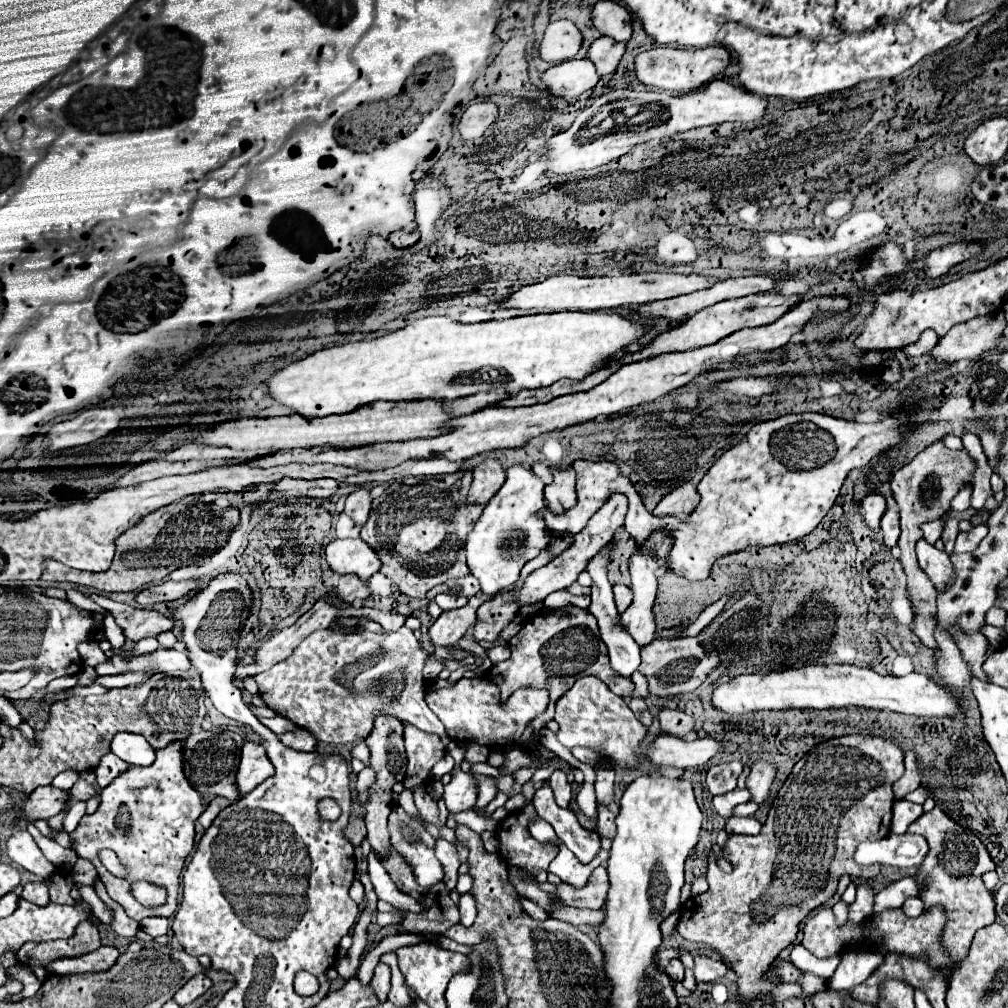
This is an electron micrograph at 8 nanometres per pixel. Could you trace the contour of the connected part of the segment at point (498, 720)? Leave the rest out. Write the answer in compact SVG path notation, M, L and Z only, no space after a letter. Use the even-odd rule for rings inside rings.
M476 676L476 678L462 677L452 688L434 688L434 684L426 682L424 698L428 708L436 716L440 716L442 722L446 724L450 738L464 740L468 736L474 736L478 744L510 746L516 744L516 740L520 740L526 724L546 708L548 690L520 688L506 700L506 708L500 708L496 684L492 684L492 680L488 680L486 676Z

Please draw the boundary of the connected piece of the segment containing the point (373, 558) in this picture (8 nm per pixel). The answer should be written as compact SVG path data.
M336 538L326 546L326 562L332 570L342 574L358 574L368 580L380 570L380 552L366 544L362 538Z

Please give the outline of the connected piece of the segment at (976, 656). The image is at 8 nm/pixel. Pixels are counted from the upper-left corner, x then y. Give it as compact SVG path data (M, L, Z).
M954 628L954 634L958 638L958 644L960 644L960 650L962 650L962 656L964 660L968 662L968 668L972 674L976 674L980 680L986 680L986 674L982 672L982 662L986 660L986 636L982 632L974 632L970 636L962 634L958 628Z

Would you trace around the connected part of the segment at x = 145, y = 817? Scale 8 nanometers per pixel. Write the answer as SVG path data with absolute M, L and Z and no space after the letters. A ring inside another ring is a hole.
M174 740L168 746L158 748L156 760L148 768L136 768L134 764L128 766L106 788L102 788L100 808L94 814L86 814L72 832L72 838L76 840L76 854L90 860L98 868L108 894L126 908L128 916L138 922L148 916L169 918L177 910L181 874L186 856L194 846L194 822L204 812L202 794L184 774L184 744L186 740ZM102 848L114 850L122 864L126 864L128 872L124 878L116 878L100 866L98 852ZM134 854L138 854L138 858L132 858ZM136 880L150 880L164 888L166 902L148 908L140 904L132 896L132 884Z

